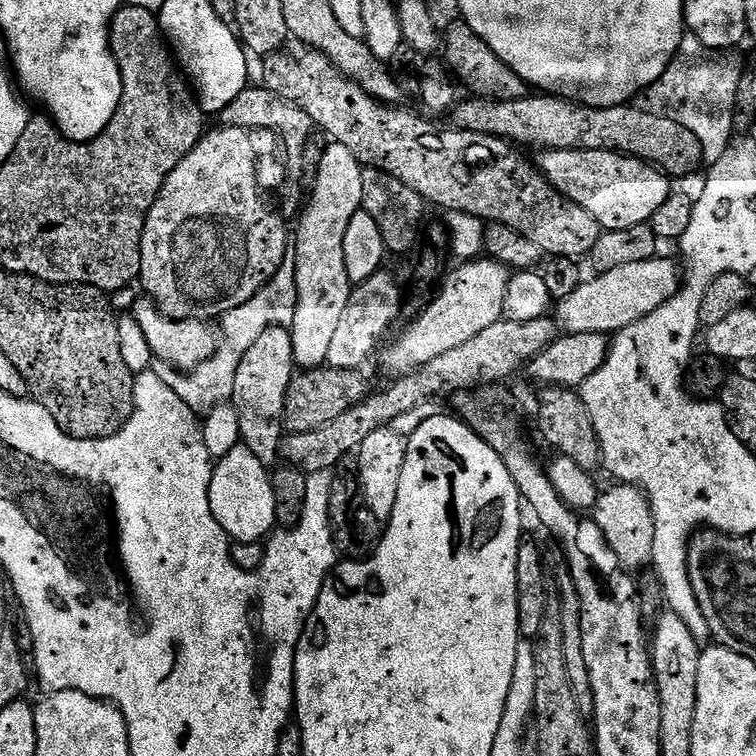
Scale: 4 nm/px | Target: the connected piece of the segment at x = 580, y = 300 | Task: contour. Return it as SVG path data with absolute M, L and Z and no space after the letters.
M660 259L618 266L618 270L593 275L593 280L585 279L578 290L570 294L570 298L555 305L554 319L557 325L568 334L615 334L654 314L654 310L658 310L680 291L682 283L682 272L677 261L675 264L672 260Z

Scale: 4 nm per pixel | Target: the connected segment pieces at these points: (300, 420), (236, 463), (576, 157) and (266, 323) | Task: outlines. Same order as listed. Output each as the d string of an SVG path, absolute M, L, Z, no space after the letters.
M313 368L301 371L293 376L290 390L286 394L284 403L284 427L289 433L322 430L329 422L334 422L346 410L354 410L370 395L370 387L360 377L356 370L342 370L341 368Z
M241 442L230 450L230 454L215 461L211 473L210 510L229 541L237 544L263 541L277 527L276 499L266 465L258 462L258 458L254 458L254 454L250 454Z
M583 148L582 150L541 151L539 156L540 173L550 182L550 186L554 186L554 190L561 192L570 202L582 206L582 210L586 210L586 214L590 214L590 218L594 218L594 222L598 222L605 232L630 230L630 226L649 223L654 210L658 210L658 206L665 204L674 191L673 181L660 169L653 168L644 160L633 156L624 156L620 152Z
M286 262L280 267L278 274L274 274L274 278L270 278L270 282L266 282L262 290L254 294L254 298L250 298L250 302L242 302L242 306L230 310L222 317L228 341L225 344L223 341L222 347L210 359L190 372L181 372L178 368L167 366L161 367L159 373L163 384L169 392L178 394L178 398L182 398L182 402L186 402L186 406L190 406L194 414L200 412L207 414L219 404L229 403L234 394L234 374L238 374L238 362L242 362L242 354L246 354L246 350L250 350L250 346L254 346L254 341L262 334L266 334L266 330L291 329L297 306L296 270L291 263Z

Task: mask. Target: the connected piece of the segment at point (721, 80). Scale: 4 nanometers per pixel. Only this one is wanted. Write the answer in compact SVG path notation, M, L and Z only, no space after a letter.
M685 35L662 78L644 89L643 108L650 114L670 118L670 122L678 122L678 126L686 126L686 130L690 130L690 134L694 134L694 138L698 138L698 142L706 150L729 147L734 140L736 95L742 64L728 56L731 55L706 47L694 35Z

